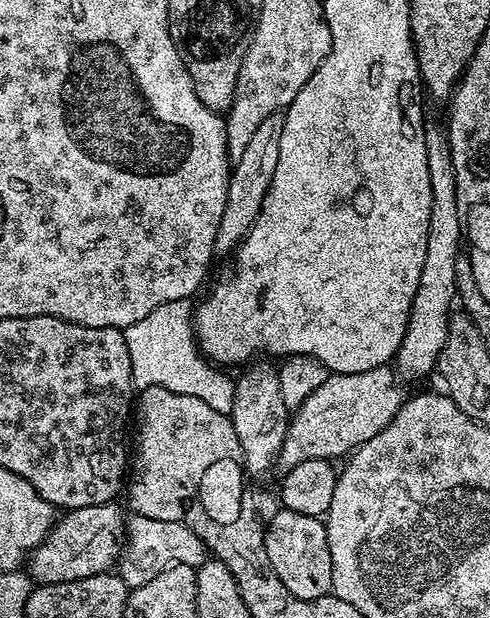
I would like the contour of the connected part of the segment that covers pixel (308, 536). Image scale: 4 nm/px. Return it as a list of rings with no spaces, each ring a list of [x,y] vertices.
[[[280,507],[278,511],[271,521],[266,521],[263,533],[265,550],[277,578],[285,582],[289,594],[302,600],[328,595],[332,591],[333,558],[329,554],[326,523],[318,516],[297,514],[285,507]]]

